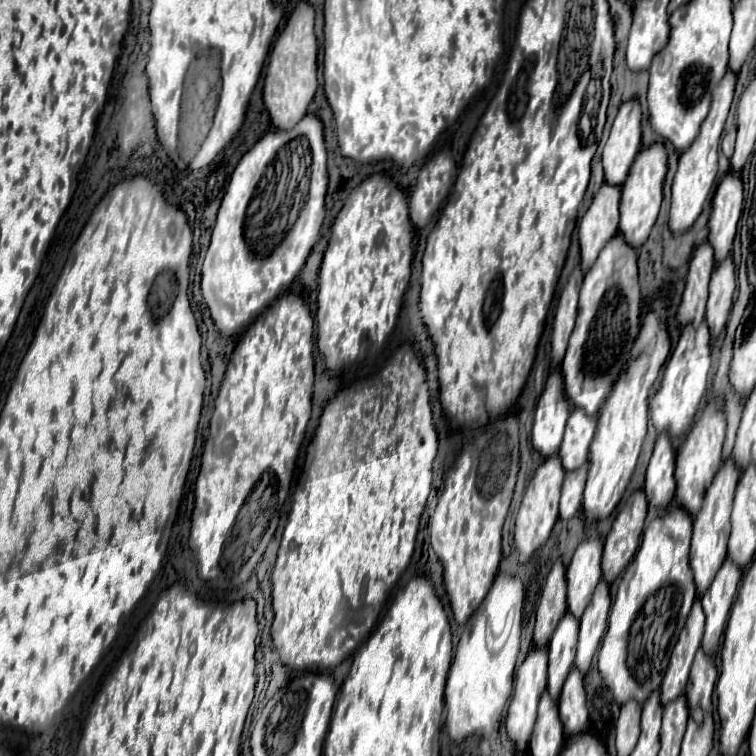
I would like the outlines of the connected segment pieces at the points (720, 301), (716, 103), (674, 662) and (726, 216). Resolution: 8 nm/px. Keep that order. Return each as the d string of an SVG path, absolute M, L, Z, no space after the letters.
M732 257L724 259L724 263L716 263L712 269L712 279L710 279L710 297L706 305L706 323L710 327L712 339L718 337L722 331L730 307L732 307L732 295L736 289L735 265Z
M732 69L724 73L724 79L720 79L720 87L716 87L716 95L712 95L712 107L708 111L708 117L700 125L700 135L692 141L692 147L680 155L678 161L678 171L674 177L672 185L672 209L670 209L670 229L672 233L682 233L686 231L696 217L700 215L704 201L708 199L716 173L718 173L718 147L720 147L720 135L724 129L724 121L728 115L728 109L732 105L734 97L734 85L736 85L736 75Z
M696 599L692 605L692 611L688 615L688 623L686 623L684 631L680 633L680 637L674 645L674 651L670 655L668 671L666 671L662 687L660 687L662 689L662 703L668 703L684 693L686 683L688 683L690 665L692 665L696 649L700 647L702 633L704 633L704 613L702 613L700 601Z
M730 171L718 183L716 193L712 197L708 241L714 247L716 261L722 261L724 257L730 255L740 215L742 215L742 181L738 175L732 175Z

